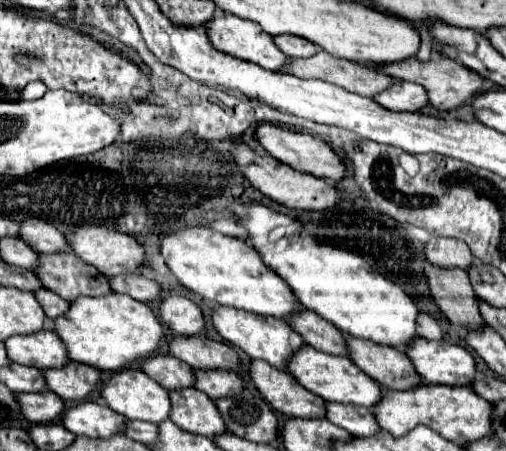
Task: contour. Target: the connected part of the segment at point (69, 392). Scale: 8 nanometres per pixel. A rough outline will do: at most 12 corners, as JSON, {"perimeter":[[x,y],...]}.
{"perimeter":[[84,363],[46,369],[46,387],[84,401],[100,385],[100,371]]}

